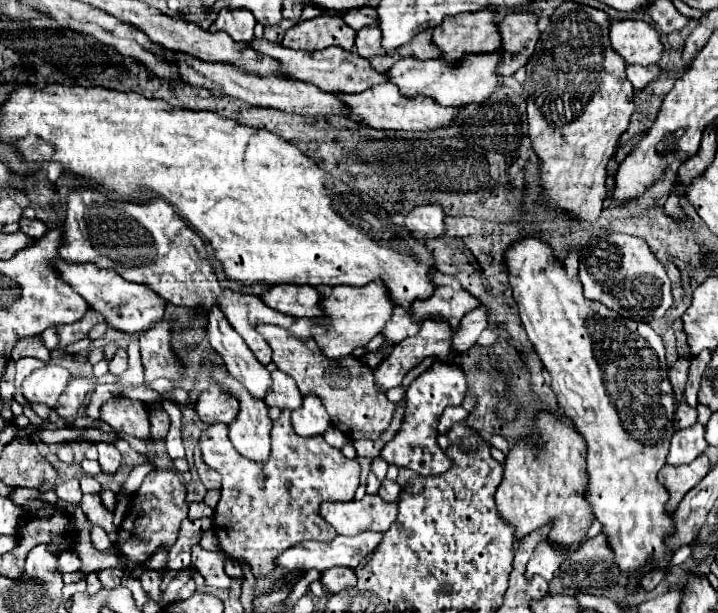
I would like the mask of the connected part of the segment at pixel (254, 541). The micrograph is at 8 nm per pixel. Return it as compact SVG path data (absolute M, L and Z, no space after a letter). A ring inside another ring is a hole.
M281 412L271 430L271 456L267 462L245 462L237 450L233 450L231 440L225 436L223 424L209 426L199 440L203 460L209 468L223 476L221 500L215 508L213 530L219 538L219 548L233 560L247 560L255 578L265 578L267 582L257 582L255 596L269 592L271 584L289 574L281 574L273 566L273 558L303 540L331 542L337 532L329 526L321 514L319 506L325 500L345 502L353 500L359 486L359 462L349 460L341 450L329 446L321 438L301 438L295 434L291 424L291 412Z

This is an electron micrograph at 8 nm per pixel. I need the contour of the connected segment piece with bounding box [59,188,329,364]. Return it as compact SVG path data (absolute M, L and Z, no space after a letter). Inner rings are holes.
M83 188L71 190L69 194L65 244L59 248L59 256L69 264L91 262L99 268L111 268L125 280L151 282L155 292L165 300L173 300L171 304L175 306L199 308L203 312L211 312L211 308L217 306L261 364L272 361L272 351L265 338L255 330L257 322L277 324L289 330L297 340L311 340L311 326L317 322L329 324L327 318L293 318L269 308L259 296L221 288L215 282L215 274L209 258L205 256L207 250L203 244L203 238L191 232L191 228L187 228L175 210L161 198L155 198L149 204L117 202L107 198L107 194L97 188ZM159 236L163 236L163 244L159 244Z

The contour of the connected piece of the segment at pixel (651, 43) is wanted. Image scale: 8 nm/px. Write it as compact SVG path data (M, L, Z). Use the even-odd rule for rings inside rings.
M641 20L613 22L609 38L627 64L657 64L665 52L659 32Z

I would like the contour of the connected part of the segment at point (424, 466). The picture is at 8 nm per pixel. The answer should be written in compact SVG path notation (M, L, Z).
M433 362L427 372L423 372L415 382L411 382L407 390L407 410L405 410L405 422L395 434L391 442L387 442L381 450L381 458L387 464L405 466L411 468L423 476L437 476L449 470L451 462L443 454L443 450L437 444L437 424L439 416L447 406L461 406L465 400L467 382L465 374L459 364L441 366L441 362Z

